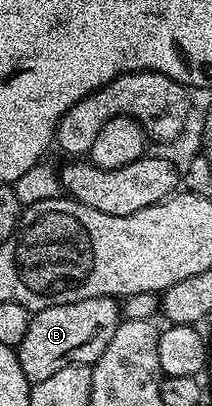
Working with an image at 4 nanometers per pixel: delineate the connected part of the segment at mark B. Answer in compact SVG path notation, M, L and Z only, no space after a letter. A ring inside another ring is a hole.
M114 296L49 306L34 313L29 330L17 349L21 370L28 380L34 382L49 378L49 374L57 374L57 370L70 364L94 365L95 360L101 358L105 346L109 346L109 338L113 338L120 319L121 304Z

